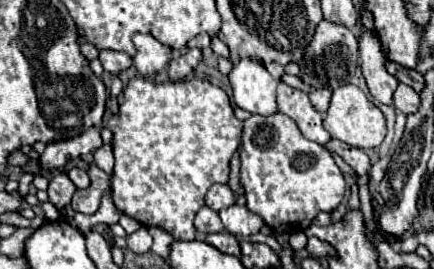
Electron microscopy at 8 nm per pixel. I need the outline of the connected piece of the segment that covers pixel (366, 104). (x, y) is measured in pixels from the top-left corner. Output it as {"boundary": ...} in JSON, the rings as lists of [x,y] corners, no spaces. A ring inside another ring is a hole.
{"boundary":[[[345,84],[333,92],[329,110],[325,112],[325,118],[323,118],[323,128],[331,134],[331,138],[343,140],[361,150],[377,148],[383,142],[385,132],[387,132],[381,110],[361,92],[361,88],[357,88],[353,84]]]}

